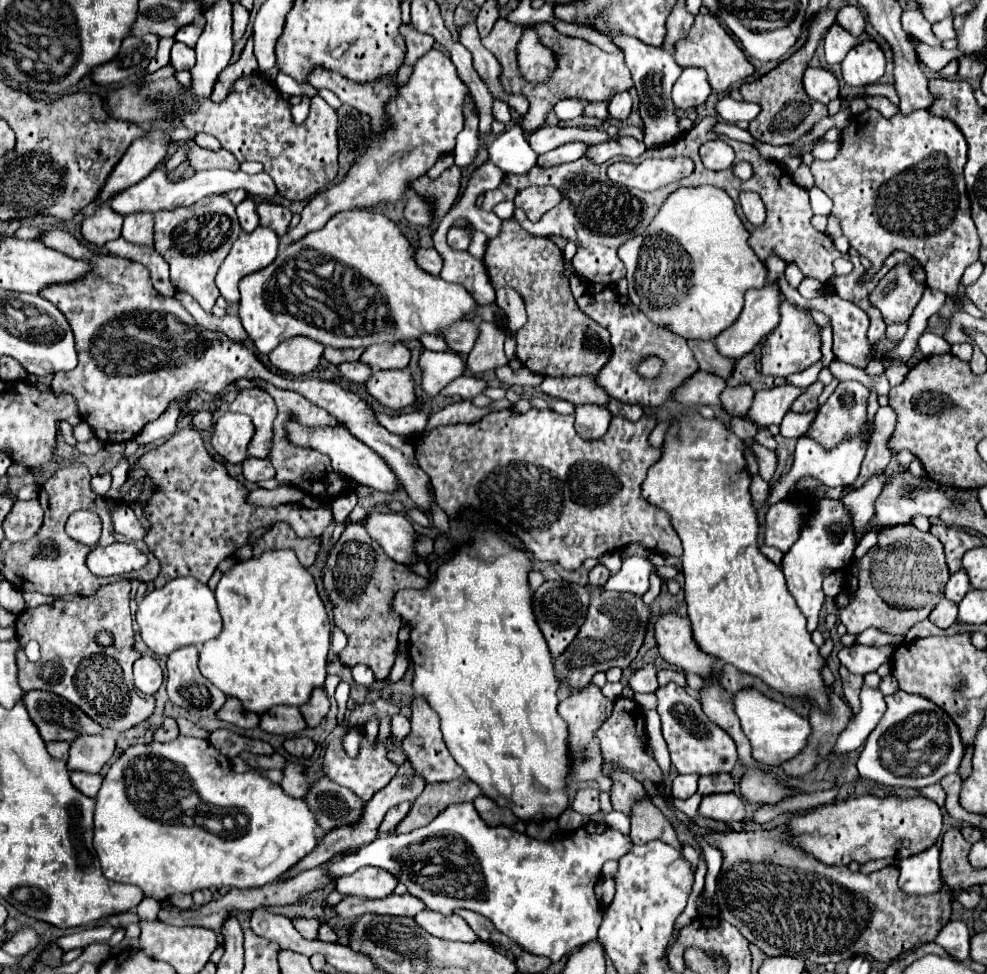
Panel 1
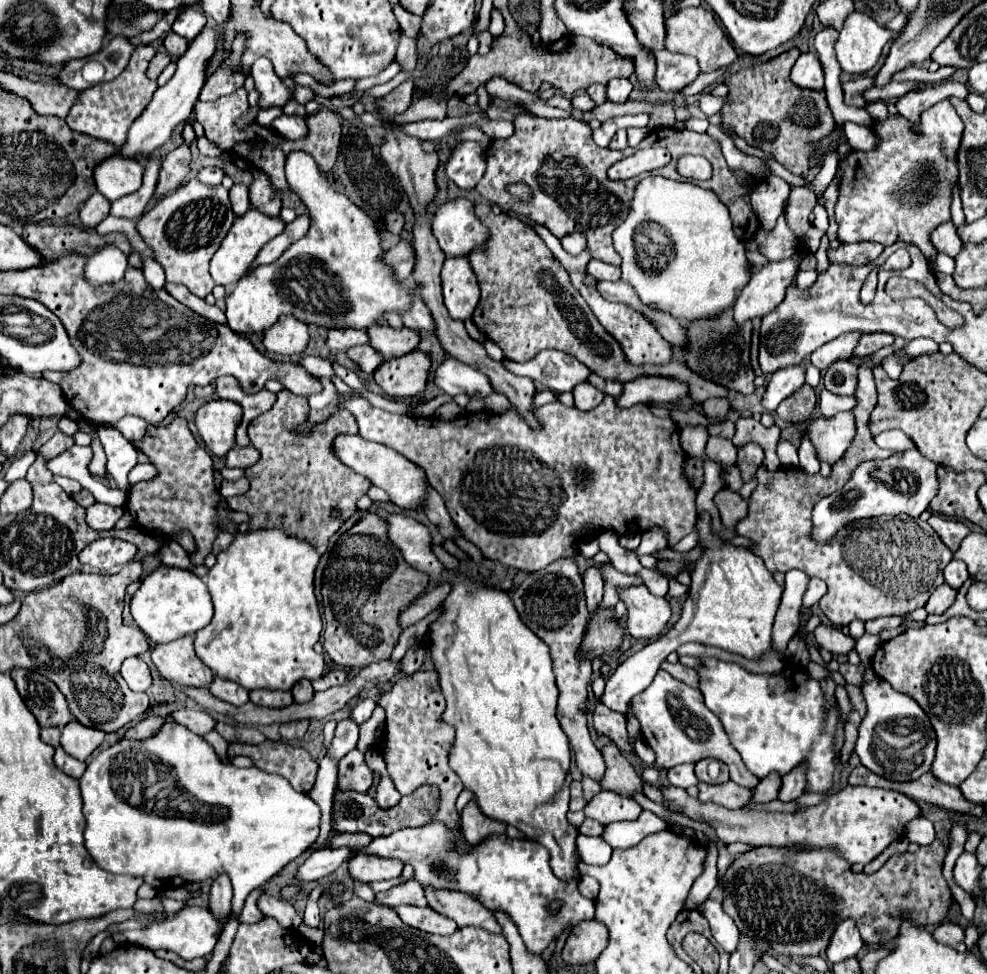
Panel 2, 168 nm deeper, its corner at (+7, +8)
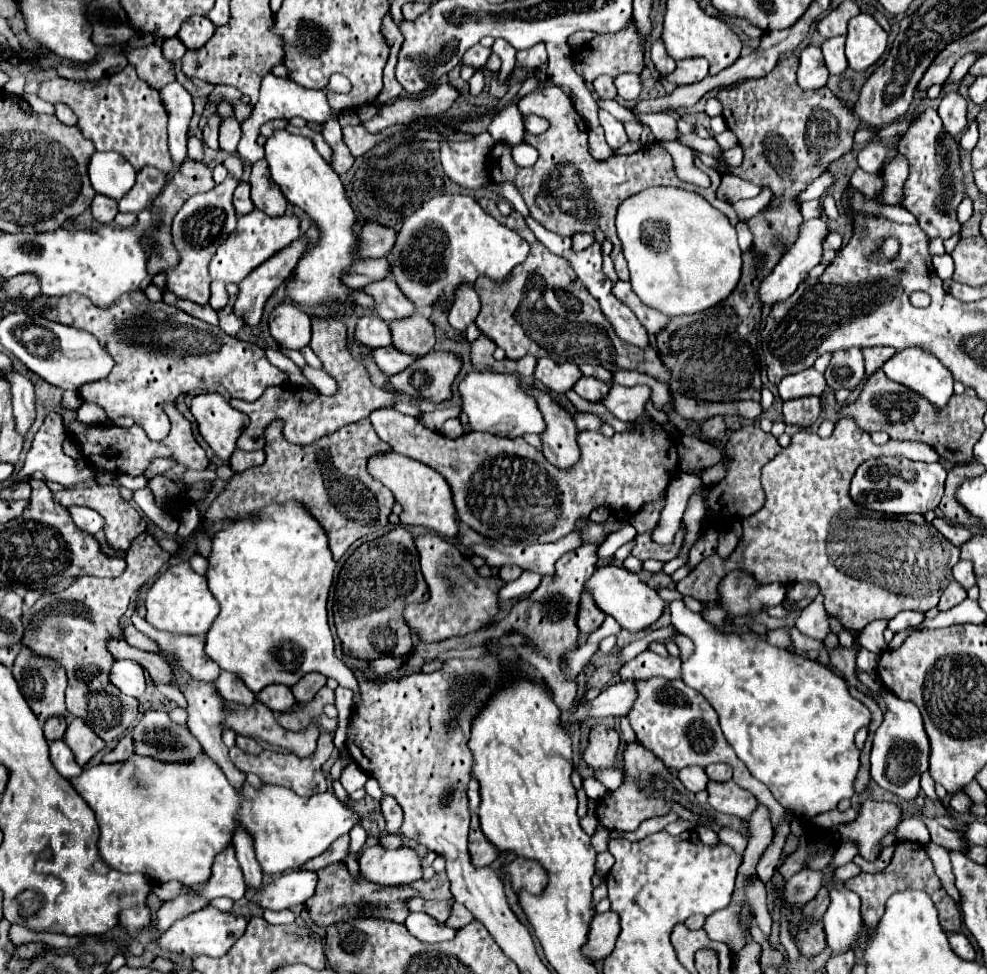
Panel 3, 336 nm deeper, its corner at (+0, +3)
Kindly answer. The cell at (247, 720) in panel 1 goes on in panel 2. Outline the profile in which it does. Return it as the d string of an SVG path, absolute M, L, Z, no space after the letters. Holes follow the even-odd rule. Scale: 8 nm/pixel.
M215 678L213 684L209 686L209 692L227 702L227 704L233 704L233 706L243 706L249 702L249 692L245 688L241 688L239 684L231 682L231 680L223 680L223 678Z

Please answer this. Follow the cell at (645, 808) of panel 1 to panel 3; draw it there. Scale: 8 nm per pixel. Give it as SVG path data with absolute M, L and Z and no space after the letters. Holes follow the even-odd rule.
M596 723L590 729L588 735L588 747L584 749L582 759L592 767L592 769L602 769L602 767L618 767L616 751L618 751L620 737L614 729Z

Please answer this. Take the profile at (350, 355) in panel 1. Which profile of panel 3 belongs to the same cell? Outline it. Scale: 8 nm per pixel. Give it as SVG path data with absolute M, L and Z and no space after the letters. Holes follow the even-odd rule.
M368 315L368 317L360 317L358 325L356 325L356 341L362 345L368 345L372 349L376 347L386 347L392 343L390 337L390 327L384 319Z

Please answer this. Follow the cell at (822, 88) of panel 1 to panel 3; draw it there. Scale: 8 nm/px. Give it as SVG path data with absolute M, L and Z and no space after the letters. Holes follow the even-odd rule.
M808 45L800 53L798 65L798 85L802 89L820 89L828 81L828 69L824 65L824 57L820 47Z

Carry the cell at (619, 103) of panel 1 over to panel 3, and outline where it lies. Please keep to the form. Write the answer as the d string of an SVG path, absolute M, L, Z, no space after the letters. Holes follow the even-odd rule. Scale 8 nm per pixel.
M624 73L616 77L616 89L618 95L626 101L636 101L640 97L642 91L642 81L640 75L632 75L632 73Z

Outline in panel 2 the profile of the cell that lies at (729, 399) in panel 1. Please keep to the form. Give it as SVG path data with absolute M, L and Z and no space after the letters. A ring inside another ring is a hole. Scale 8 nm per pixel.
M709 398L709 400L703 402L703 410L705 410L705 414L709 416L711 422L725 420L729 408L731 408L731 404L729 404L727 398Z

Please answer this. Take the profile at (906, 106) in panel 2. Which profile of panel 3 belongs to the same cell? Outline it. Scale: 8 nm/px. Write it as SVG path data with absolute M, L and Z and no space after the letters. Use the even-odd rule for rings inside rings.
M926 109L920 117L916 117L914 125L900 137L896 153L906 157L910 165L910 175L904 183L904 197L900 205L918 219L922 231L932 239L948 239L960 233L962 225L958 223L956 211L966 197L964 171L960 167L960 145L952 135L944 133L942 119L934 109Z

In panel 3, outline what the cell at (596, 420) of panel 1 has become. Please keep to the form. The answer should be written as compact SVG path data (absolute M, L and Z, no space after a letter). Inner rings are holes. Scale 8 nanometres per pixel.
M580 377L580 381L576 381L576 385L574 385L572 389L574 389L582 399L596 403L600 397L604 397L604 395L608 393L610 385L604 383L604 381L598 381L598 379L594 379L594 377Z

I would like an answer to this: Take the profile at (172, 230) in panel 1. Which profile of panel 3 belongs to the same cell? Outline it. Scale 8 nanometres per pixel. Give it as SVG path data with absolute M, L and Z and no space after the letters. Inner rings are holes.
M228 173L224 183L216 185L208 193L200 193L190 197L182 209L176 213L174 223L172 223L172 237L174 237L174 247L178 249L182 261L172 273L168 275L168 289L176 293L182 299L188 299L198 305L206 305L210 299L210 275L208 275L208 263L216 251L216 247L226 241L228 233L236 227L236 213L232 207L232 193L238 185L238 179Z

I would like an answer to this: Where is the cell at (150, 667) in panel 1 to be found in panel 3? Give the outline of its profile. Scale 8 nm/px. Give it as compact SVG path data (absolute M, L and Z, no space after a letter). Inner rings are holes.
M114 661L110 669L110 683L124 695L138 699L146 689L144 669L136 665L136 661Z

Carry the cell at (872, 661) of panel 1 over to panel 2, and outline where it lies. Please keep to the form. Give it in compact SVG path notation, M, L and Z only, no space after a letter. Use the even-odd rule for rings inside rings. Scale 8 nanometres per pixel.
M817 626L815 628L815 638L817 638L817 644L825 650L829 650L831 654L849 654L851 650L855 650L855 644L857 640L849 634L843 634L841 630L837 628L831 628L831 626Z

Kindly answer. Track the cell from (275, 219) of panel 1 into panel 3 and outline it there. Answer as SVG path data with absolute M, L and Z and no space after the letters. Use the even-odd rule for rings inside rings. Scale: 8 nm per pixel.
M264 159L252 165L250 185L252 185L252 203L256 209L272 217L286 211L286 199L282 197L280 187L272 185L268 177L268 163Z

